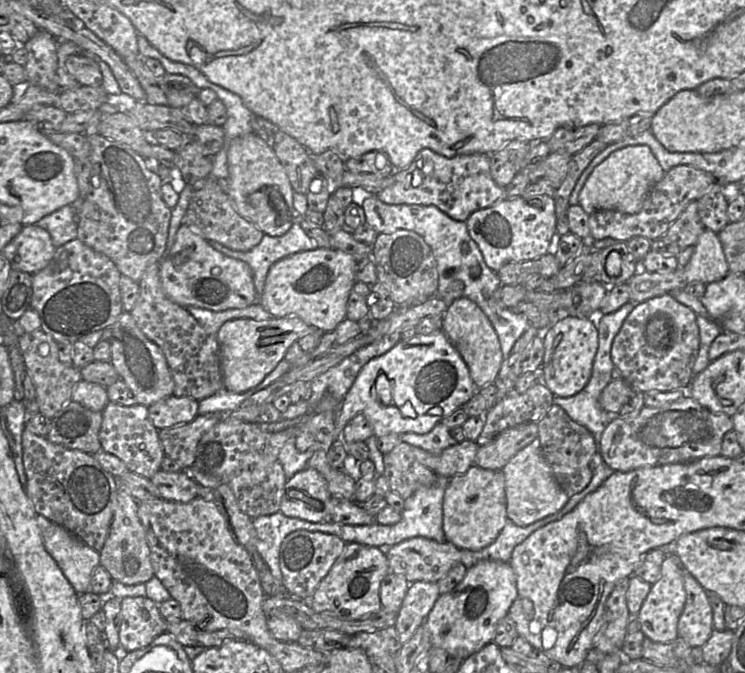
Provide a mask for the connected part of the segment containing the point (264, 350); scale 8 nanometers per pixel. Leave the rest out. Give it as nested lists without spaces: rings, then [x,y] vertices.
[[[272,317],[261,321],[238,318],[226,321],[216,335],[224,387],[234,393],[256,387],[275,369],[294,342],[314,331],[317,329],[298,317]]]

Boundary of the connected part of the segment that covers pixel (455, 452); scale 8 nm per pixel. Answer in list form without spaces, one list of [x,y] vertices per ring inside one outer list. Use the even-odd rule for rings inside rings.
[[[464,440],[444,449],[439,455],[413,446],[416,459],[438,477],[452,478],[464,474],[473,464],[479,446],[475,441]]]

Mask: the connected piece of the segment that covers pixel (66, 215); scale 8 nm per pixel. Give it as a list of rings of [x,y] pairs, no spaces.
[[[71,205],[59,208],[40,219],[35,225],[45,229],[50,234],[52,243],[56,248],[77,238],[76,210]]]

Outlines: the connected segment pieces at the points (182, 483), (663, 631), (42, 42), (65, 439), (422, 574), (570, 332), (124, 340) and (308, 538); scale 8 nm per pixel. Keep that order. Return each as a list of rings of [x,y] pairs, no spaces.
[[[159,470],[150,481],[158,489],[160,498],[167,501],[188,503],[200,495],[199,485],[185,471]]]
[[[667,553],[662,563],[660,577],[651,585],[638,613],[640,631],[653,642],[669,643],[678,638],[677,624],[686,601],[683,575],[684,568],[678,557],[675,554]]]
[[[38,30],[24,44],[28,55],[27,62],[24,65],[27,82],[55,93],[60,91],[55,82],[55,75],[59,65],[57,45],[56,38],[45,30]]]
[[[70,400],[51,420],[46,438],[54,444],[94,455],[102,449],[99,441],[102,418],[102,412],[92,411]]]
[[[413,537],[384,549],[390,572],[402,575],[409,583],[438,582],[449,570],[461,562],[461,549],[449,542],[436,542],[424,537]]]
[[[568,316],[542,332],[544,357],[539,370],[543,382],[556,397],[571,397],[580,392],[592,375],[598,349],[598,329],[595,317]]]
[[[123,311],[110,328],[112,337],[110,339],[111,356],[109,361],[119,377],[130,388],[137,403],[149,407],[174,395],[175,384],[164,354],[138,328],[130,312]]]
[[[296,530],[288,534],[280,547],[279,566],[286,592],[292,598],[308,601],[345,548],[346,542],[323,532]]]

